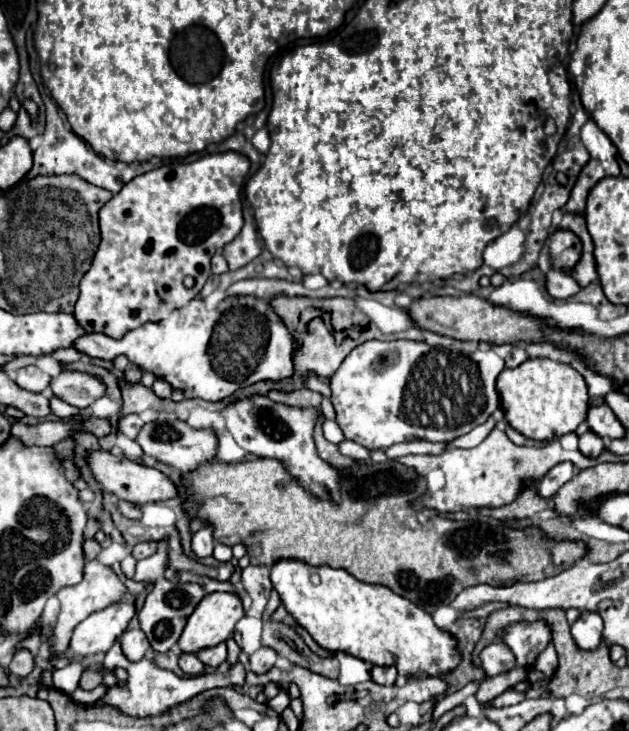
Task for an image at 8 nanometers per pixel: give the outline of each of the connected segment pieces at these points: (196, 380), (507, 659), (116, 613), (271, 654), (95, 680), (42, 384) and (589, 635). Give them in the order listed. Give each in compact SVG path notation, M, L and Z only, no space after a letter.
M252 295L226 297L216 309L206 309L204 299L196 297L186 307L174 309L168 317L160 321L148 321L142 327L128 331L120 339L108 337L104 333L90 333L88 337L80 337L80 341L76 341L74 345L74 349L86 355L106 359L106 361L114 361L118 355L126 355L130 363L152 373L156 379L166 381L174 391L182 391L186 399L204 399L212 403L224 401L258 381L276 383L294 377L292 353L298 351L300 347L302 347L300 341L276 315L272 305L266 299L252 297Z
M492 643L482 651L482 669L486 671L486 675L494 677L494 675L502 675L502 673L510 673L516 667L516 657L514 653L508 649L506 643Z
M120 601L116 605L92 613L88 619L76 625L68 651L76 657L106 653L114 645L114 641L128 629L132 617L134 605L128 601Z
M260 647L256 653L250 655L250 671L254 671L256 675L262 675L266 671L270 671L276 663L276 651L270 647Z
M90 663L90 667L84 671L82 679L80 679L80 687L84 691L92 691L100 685L102 681L102 673L104 673L104 667L100 663Z
M30 365L24 369L18 369L18 377L16 377L16 385L26 389L26 391L34 391L34 393L42 393L48 385L50 385L50 375L40 371L38 367Z
M584 611L582 617L572 625L572 637L582 651L596 651L602 643L602 629L600 615Z

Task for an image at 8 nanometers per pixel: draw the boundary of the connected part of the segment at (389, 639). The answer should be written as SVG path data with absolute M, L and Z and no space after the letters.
M278 561L270 571L282 605L328 651L342 651L370 665L396 667L402 677L418 673L442 677L462 663L458 639L438 629L430 613L384 585L368 585L344 569L312 567L302 561Z

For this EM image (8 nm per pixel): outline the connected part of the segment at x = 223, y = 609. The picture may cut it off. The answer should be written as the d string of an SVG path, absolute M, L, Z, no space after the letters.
M232 593L206 595L190 615L178 647L182 653L198 653L216 647L234 633L234 625L244 617L242 601Z

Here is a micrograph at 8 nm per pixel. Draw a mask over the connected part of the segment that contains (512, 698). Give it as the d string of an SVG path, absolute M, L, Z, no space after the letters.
M512 688L489 701L487 704L491 707L500 708L517 704L520 701L523 701L525 698L526 693L517 692Z

